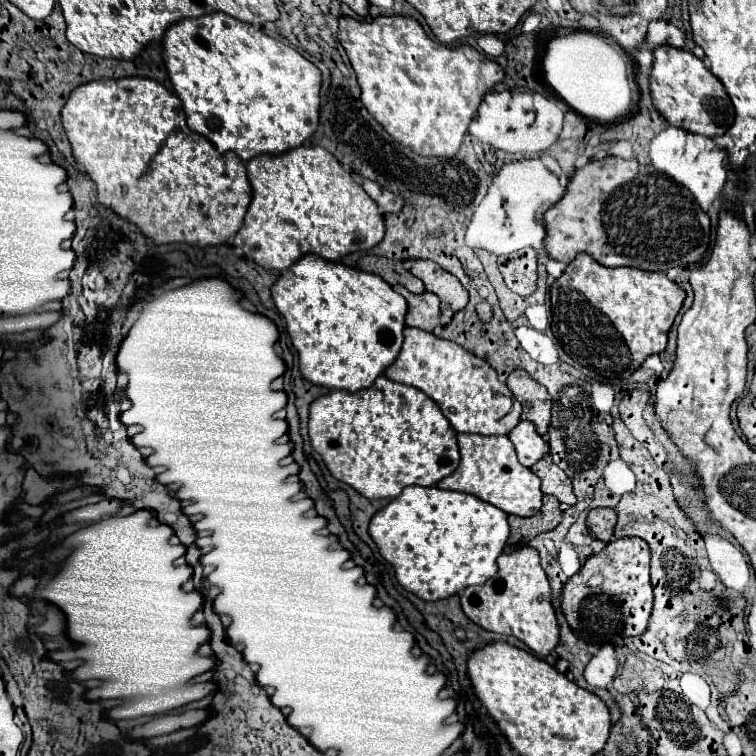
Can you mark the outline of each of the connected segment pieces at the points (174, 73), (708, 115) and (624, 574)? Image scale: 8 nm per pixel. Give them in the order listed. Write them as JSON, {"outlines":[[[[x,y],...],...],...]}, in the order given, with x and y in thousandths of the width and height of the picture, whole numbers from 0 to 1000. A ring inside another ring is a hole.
{"outlines":[[[[296,16],[238,26],[217,48],[217,82],[235,130],[241,130],[249,167],[275,183],[291,201],[310,201],[320,214],[347,204],[373,204],[399,193],[423,161],[423,93],[392,63],[352,48]]],[[[873,61],[865,66],[865,85],[860,95],[860,119],[865,143],[884,164],[905,169],[915,177],[955,180],[971,161],[971,140],[947,101],[915,69]]],[[[823,712],[804,717],[794,733],[780,735],[770,754],[751,767],[743,783],[743,807],[754,831],[770,847],[786,854],[849,839],[857,828],[862,807],[860,722],[849,712]],[[786,762],[796,765],[794,788],[778,775]]]]}

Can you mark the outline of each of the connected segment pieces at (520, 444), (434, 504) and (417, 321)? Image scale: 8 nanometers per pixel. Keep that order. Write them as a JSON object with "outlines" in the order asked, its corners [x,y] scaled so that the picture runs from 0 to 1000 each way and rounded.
{"outlines":[[[[690,556],[675,574],[672,579],[677,582],[683,598],[685,598],[685,608],[690,616],[704,619],[712,608],[720,606],[722,601],[722,585],[720,579],[709,571],[709,563],[704,563],[704,558]]],[[[540,643],[489,690],[489,709],[521,749],[529,775],[563,796],[587,794],[619,775],[638,775],[656,757],[656,738],[675,709],[672,683],[656,669],[582,646]]],[[[524,376],[521,384],[532,389],[540,399],[540,415],[537,415],[537,431],[558,434],[571,439],[577,431],[582,431],[582,397],[571,386],[561,389],[545,389],[532,376]]]]}

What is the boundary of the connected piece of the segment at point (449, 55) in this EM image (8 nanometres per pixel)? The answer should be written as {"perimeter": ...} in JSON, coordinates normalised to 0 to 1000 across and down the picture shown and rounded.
{"perimeter":[[[450,21],[447,56],[458,66],[466,93],[471,95],[484,146],[524,188],[556,206],[601,206],[640,124],[667,103],[667,93],[630,63],[585,61],[569,53],[558,34],[542,21],[500,21],[492,29],[474,29],[463,21]]]}

